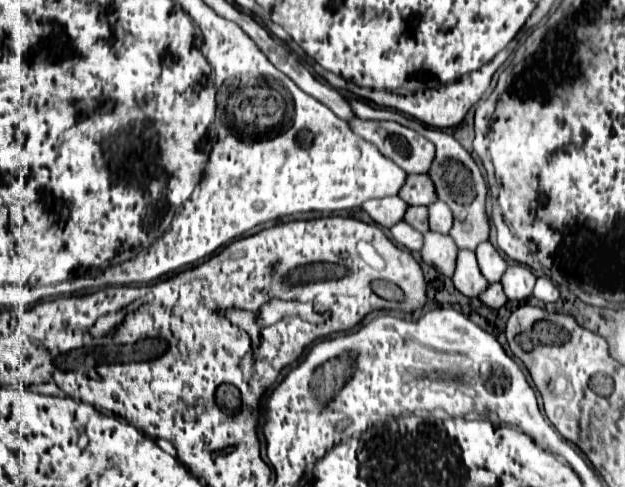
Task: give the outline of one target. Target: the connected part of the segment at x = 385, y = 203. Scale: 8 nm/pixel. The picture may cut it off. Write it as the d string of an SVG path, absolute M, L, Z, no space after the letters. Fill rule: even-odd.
M387 196L387 198L367 200L361 208L371 216L371 220L375 224L379 224L383 228L391 228L393 224L403 220L407 204L399 196Z

